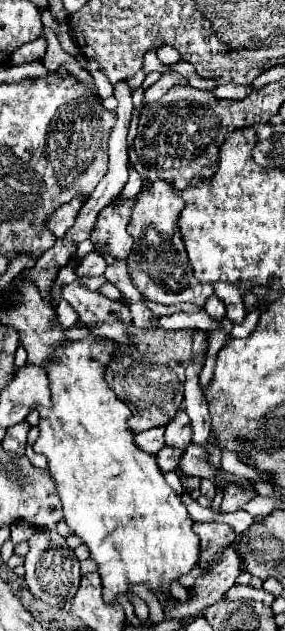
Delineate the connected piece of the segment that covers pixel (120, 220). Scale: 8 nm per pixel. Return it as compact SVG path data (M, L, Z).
M127 200L119 208L105 208L97 222L95 222L95 236L101 242L107 242L109 254L123 260L129 256L133 248L133 238L127 232L127 222L129 222L129 206L131 200Z

